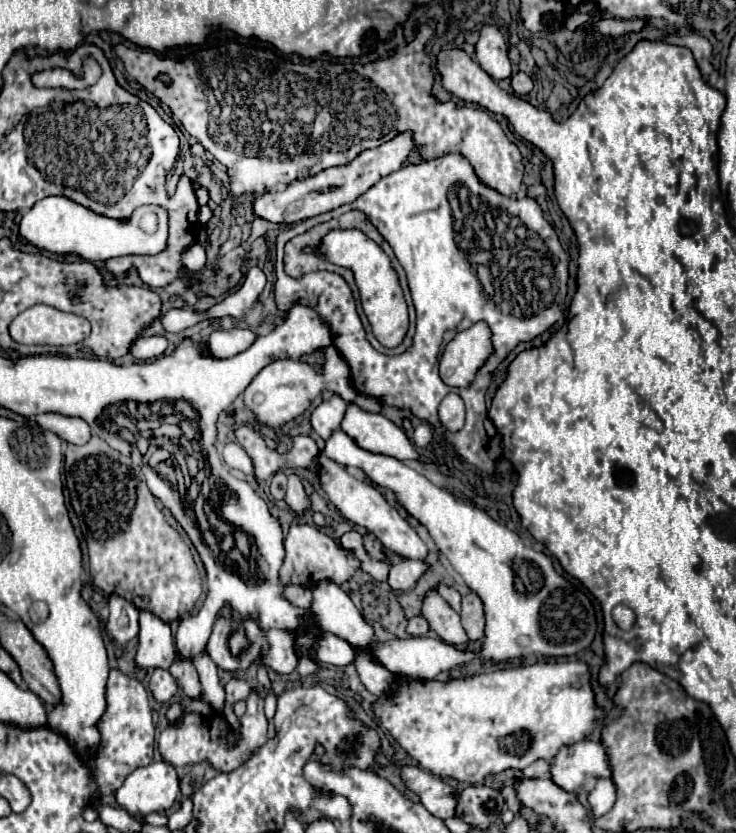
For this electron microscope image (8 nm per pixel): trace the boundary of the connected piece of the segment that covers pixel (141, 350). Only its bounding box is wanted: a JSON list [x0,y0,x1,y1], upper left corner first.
[130,334,168,360]

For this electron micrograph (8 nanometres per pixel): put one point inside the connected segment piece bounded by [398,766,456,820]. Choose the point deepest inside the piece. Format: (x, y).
(436, 796)

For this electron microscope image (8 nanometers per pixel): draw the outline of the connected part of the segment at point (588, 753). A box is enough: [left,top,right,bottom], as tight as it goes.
[550,740,610,792]

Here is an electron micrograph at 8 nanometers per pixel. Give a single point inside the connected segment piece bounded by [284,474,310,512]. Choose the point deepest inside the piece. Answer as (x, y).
(297, 500)

